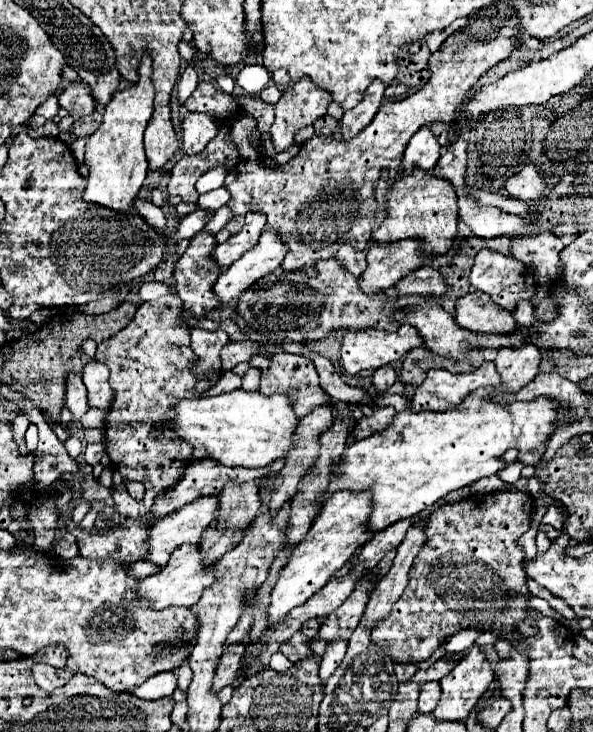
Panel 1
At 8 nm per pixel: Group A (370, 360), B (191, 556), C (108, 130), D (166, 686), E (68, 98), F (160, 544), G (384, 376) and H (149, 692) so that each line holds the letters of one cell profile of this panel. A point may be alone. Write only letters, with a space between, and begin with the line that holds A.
A
B
C
D H
E
F
G

